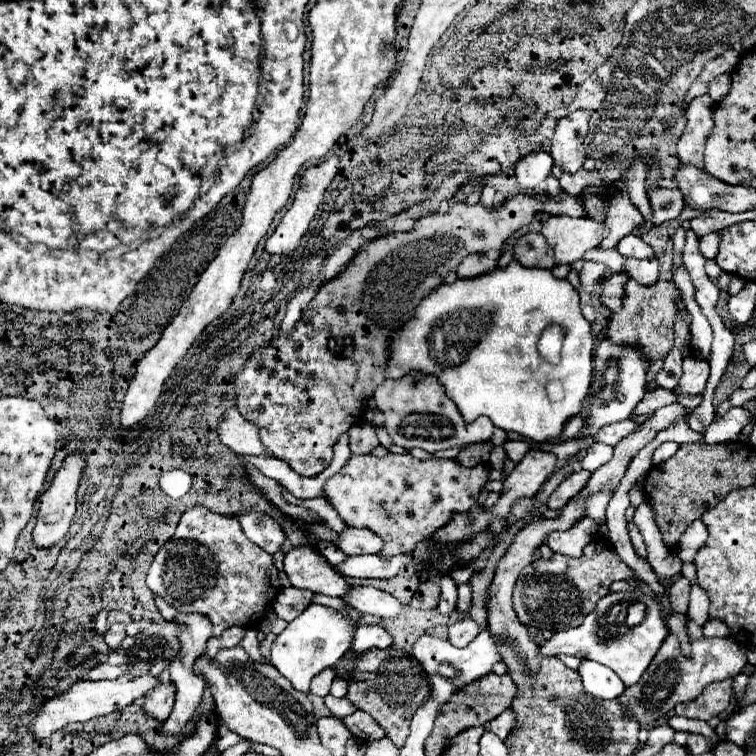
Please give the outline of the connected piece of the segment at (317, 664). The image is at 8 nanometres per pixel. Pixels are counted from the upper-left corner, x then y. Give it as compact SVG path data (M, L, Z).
M310 604L296 620L288 622L288 626L276 636L272 644L272 654L270 654L270 664L286 676L296 690L308 692L312 676L316 676L320 670L334 666L344 652L352 644L352 628L356 624L356 618L360 614L352 610L332 610L328 606L320 604Z

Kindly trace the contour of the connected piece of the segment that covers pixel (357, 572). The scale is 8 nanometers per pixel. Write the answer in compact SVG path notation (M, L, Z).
M378 554L364 556L348 556L336 570L344 576L352 578L394 578L406 564L412 564L410 554L394 556L390 560L382 560Z

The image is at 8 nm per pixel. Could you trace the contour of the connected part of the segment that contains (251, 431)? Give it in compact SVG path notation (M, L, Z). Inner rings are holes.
M228 408L224 420L218 426L220 440L232 448L238 454L254 454L264 458L276 458L258 436L258 426L250 420L244 420L244 416L236 408Z

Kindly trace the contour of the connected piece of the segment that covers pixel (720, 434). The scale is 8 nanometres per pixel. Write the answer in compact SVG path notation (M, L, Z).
M730 408L722 418L716 418L704 434L704 440L708 444L718 444L718 442L732 442L738 438L740 430L746 424L752 424L754 418L750 418L752 412L746 412L744 408Z

